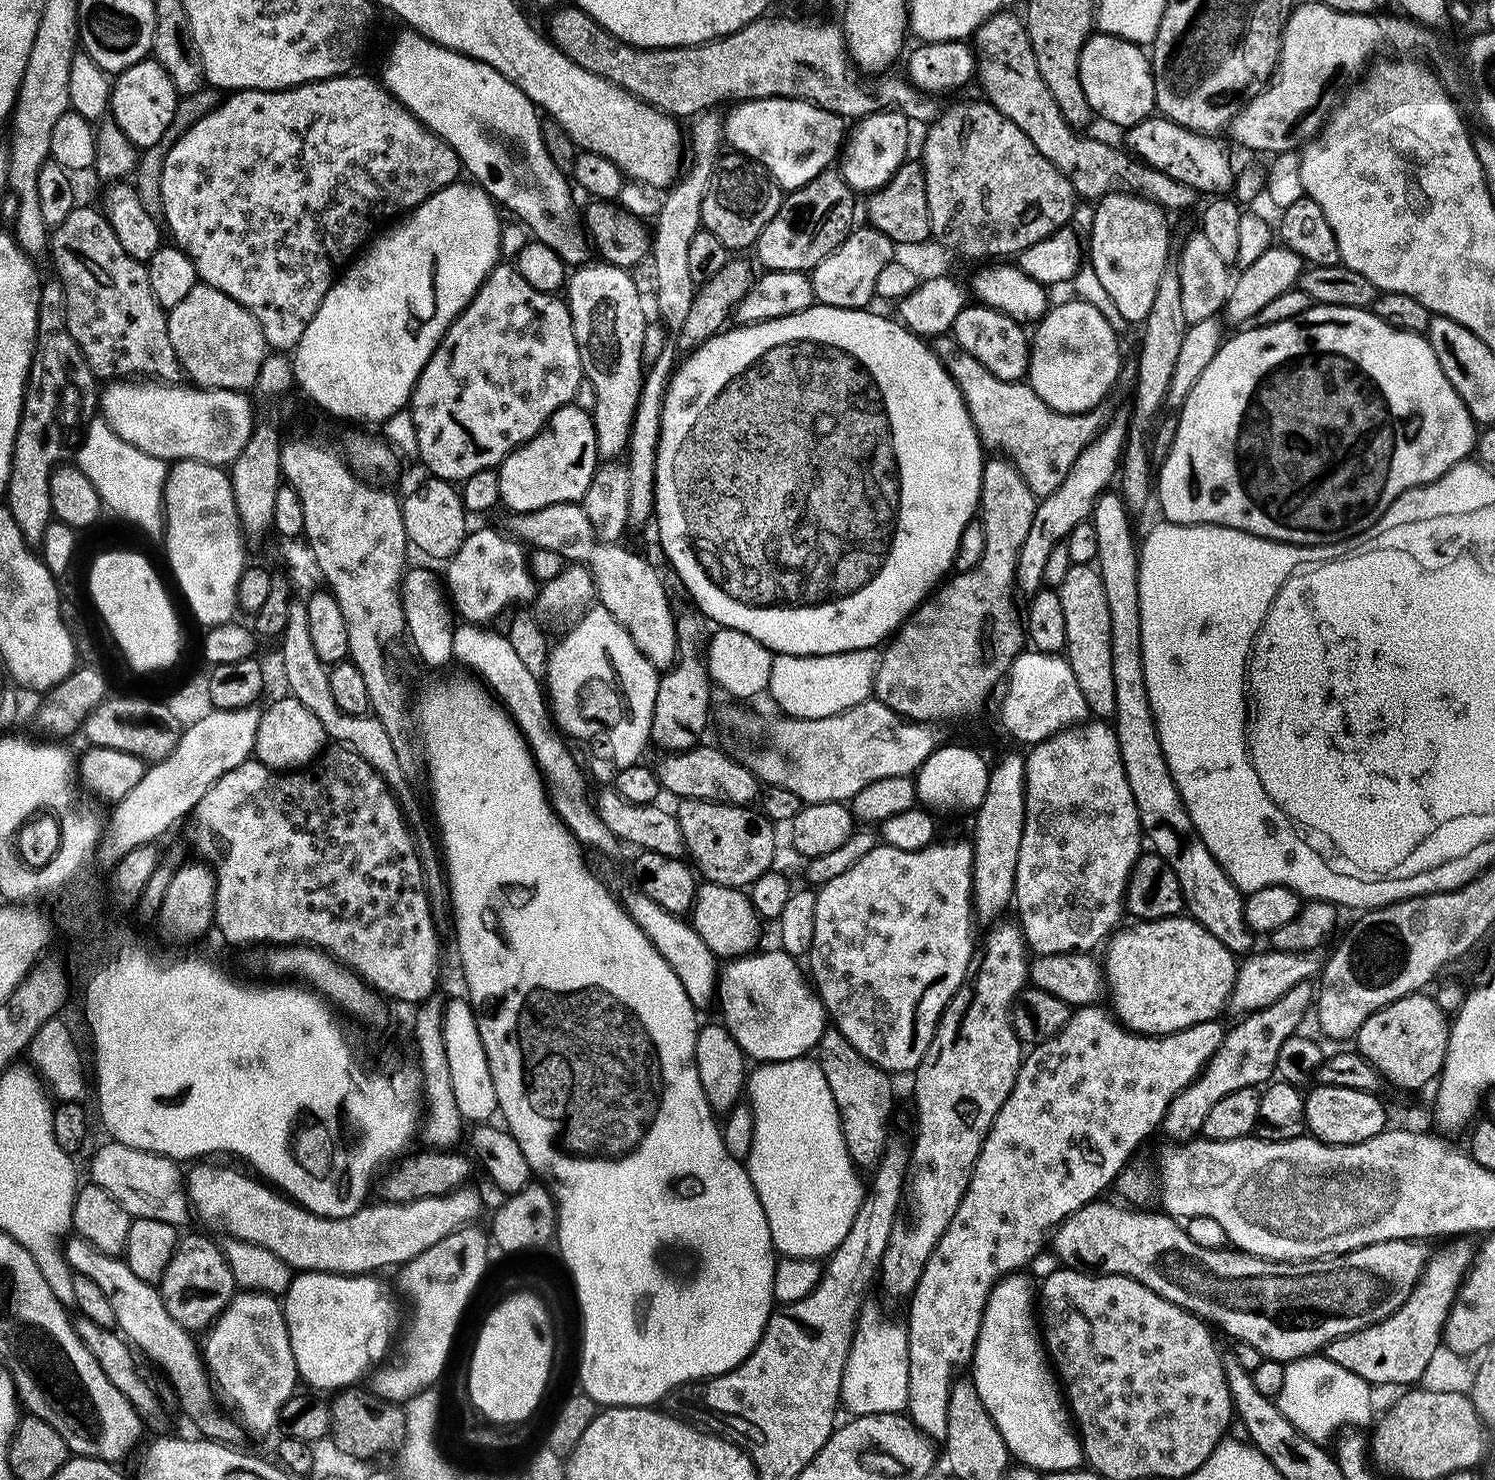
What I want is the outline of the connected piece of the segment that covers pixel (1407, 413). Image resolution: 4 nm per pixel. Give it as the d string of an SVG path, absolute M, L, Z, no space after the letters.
M1318 304L1307 312L1307 320L1308 324L1287 320L1245 327L1240 330L1245 332L1229 340L1227 337L1214 354L1210 366L1202 370L1202 378L1194 382L1194 390L1190 390L1184 407L1179 409L1177 437L1166 459L1167 523L1219 524L1221 528L1237 528L1239 532L1248 532L1267 540L1279 540L1281 544L1330 544L1341 539L1349 531L1347 528L1358 523L1367 512L1375 513L1381 505L1387 506L1397 500L1408 488L1419 488L1421 484L1434 482L1461 460L1469 459L1476 447L1478 424L1455 392L1454 386L1444 377L1442 366L1423 335L1391 328L1366 308Z

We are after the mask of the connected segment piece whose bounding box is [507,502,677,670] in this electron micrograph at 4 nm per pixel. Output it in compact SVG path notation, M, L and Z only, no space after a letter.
M579 503L555 504L554 506L546 506L539 508L537 512L517 512L507 517L508 524L513 528L511 531L515 533L521 541L527 542L529 545L545 548L546 550L554 550L559 552L561 556L572 562L583 562L588 571L592 573L594 581L594 592L601 600L603 611L608 612L623 626L630 634L630 638L634 642L634 646L638 646L638 650L644 657L650 661L658 670L664 670L669 667L677 659L677 633L676 619L672 614L672 608L668 605L668 592L664 589L664 584L660 581L658 568L652 565L646 555L639 551L631 552L628 548L623 548L623 543L601 543L598 542L597 536L593 532L591 522L587 520Z

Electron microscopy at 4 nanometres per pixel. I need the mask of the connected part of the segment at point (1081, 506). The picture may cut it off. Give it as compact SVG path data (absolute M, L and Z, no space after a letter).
M1127 415L1116 416L1113 420L1111 417L1100 433L1084 447L1082 454L1074 458L1074 466L1070 466L1062 486L1037 503L1030 534L1026 534L1026 542L1022 542L1022 554L1018 556L1016 579L1021 589L1035 593L1045 583L1044 571L1051 550L1072 533L1074 526L1085 523L1091 517L1092 507L1109 491L1108 483L1117 479L1124 459L1124 446L1128 443L1129 423Z

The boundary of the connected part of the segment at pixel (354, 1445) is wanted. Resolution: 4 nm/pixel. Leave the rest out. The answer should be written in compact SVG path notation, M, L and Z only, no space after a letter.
M353 1386L342 1388L330 1400L332 1426L330 1441L340 1452L353 1456L356 1460L368 1460L371 1456L380 1456L383 1452L395 1453L403 1442L405 1422L404 1409L399 1403L384 1400L371 1390Z

